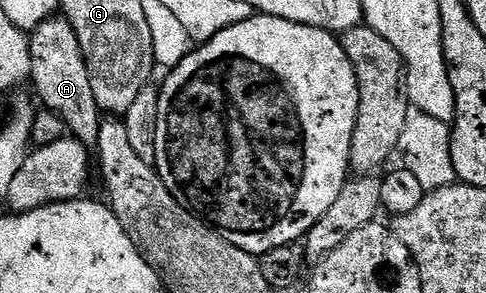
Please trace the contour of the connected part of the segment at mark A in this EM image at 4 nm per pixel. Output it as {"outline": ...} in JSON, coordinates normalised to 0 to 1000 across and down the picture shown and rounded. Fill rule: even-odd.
{"outline":[[[132,55],[99,61],[80,82],[58,119],[64,239],[62,270],[68,307],[84,331],[82,358],[95,375],[113,382],[130,410],[136,447],[158,481],[185,505],[198,502],[204,478],[204,437],[212,413],[212,379],[200,365],[195,314],[187,314],[187,259],[179,259],[179,218],[171,205],[171,177],[163,164],[163,123],[154,123],[154,96]]]}

